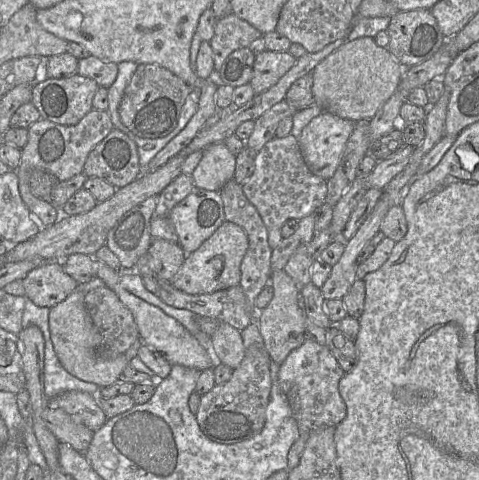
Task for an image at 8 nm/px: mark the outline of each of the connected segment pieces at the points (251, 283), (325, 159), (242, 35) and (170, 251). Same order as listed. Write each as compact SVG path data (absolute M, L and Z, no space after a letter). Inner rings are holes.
M234 179L229 180L221 188L220 195L224 205L225 221L239 225L244 229L248 236L249 246L240 266L240 286L247 299L248 312L255 318L255 314L257 313L255 301L262 289L270 282L272 274L272 249L268 244L268 229L256 207L245 196L242 185L237 183Z
M322 112L304 127L298 138L310 171L325 180L335 173L354 124L350 119Z
M232 13L217 19L215 33L209 44L213 50L214 69L219 72L228 56L262 37L263 34L247 21Z
M154 238L147 251L151 267L164 280L171 280L179 271L187 256L178 243Z

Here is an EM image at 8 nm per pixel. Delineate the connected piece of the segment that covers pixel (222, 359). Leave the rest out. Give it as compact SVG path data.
M220 322L211 336L210 351L215 363L222 363L236 369L242 362L246 351L241 331L228 323Z

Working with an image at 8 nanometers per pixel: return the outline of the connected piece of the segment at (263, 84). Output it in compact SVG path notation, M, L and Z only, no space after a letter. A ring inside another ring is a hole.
M265 50L256 54L253 75L249 84L256 94L275 85L296 63L296 58L287 52Z

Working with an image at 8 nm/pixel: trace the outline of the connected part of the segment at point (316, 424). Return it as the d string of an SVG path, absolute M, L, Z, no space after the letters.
M308 336L279 365L278 381L290 403L300 435L301 429L311 432L320 427L336 427L344 419L346 405L339 392L339 382L344 374L328 347L315 342Z

